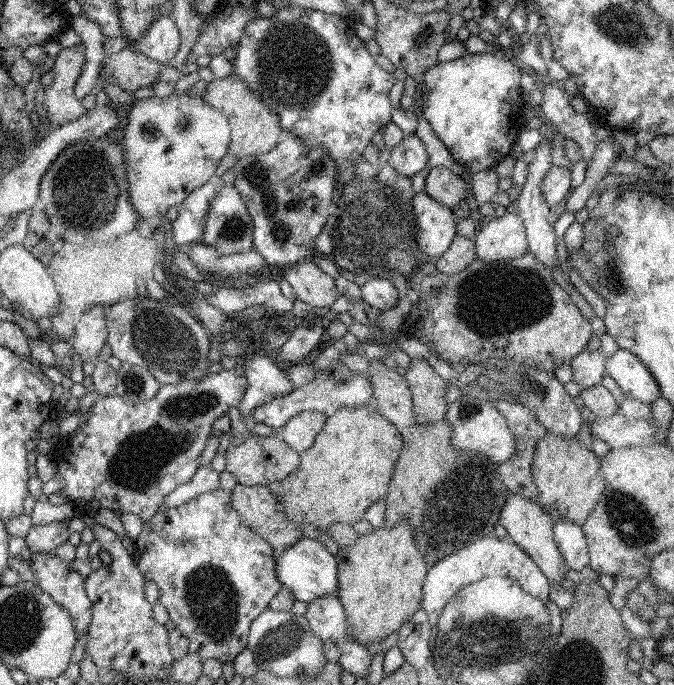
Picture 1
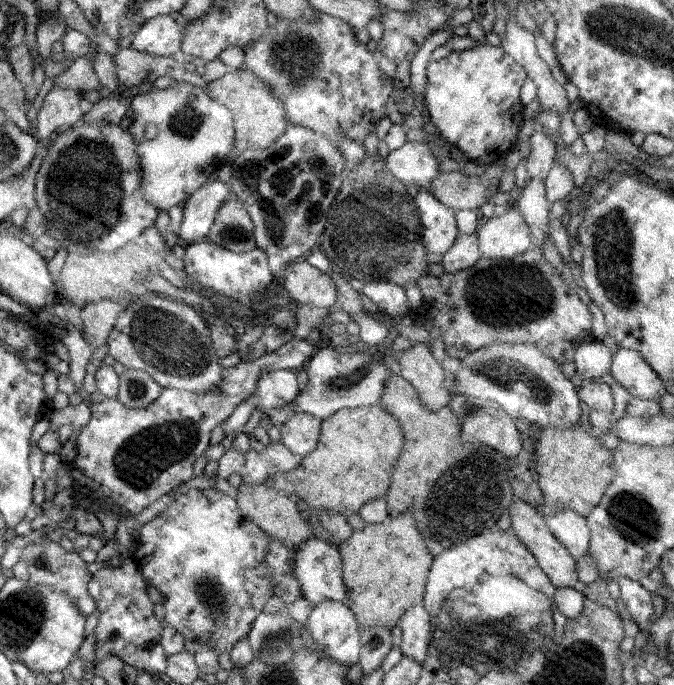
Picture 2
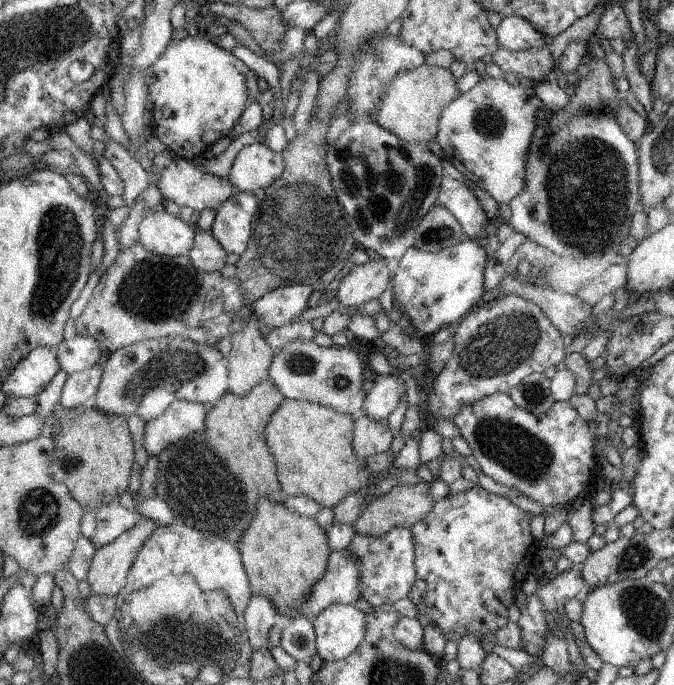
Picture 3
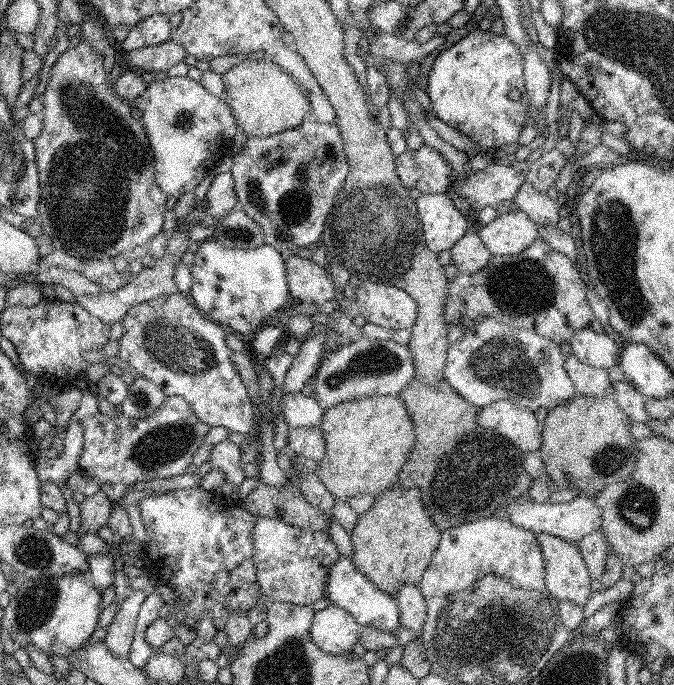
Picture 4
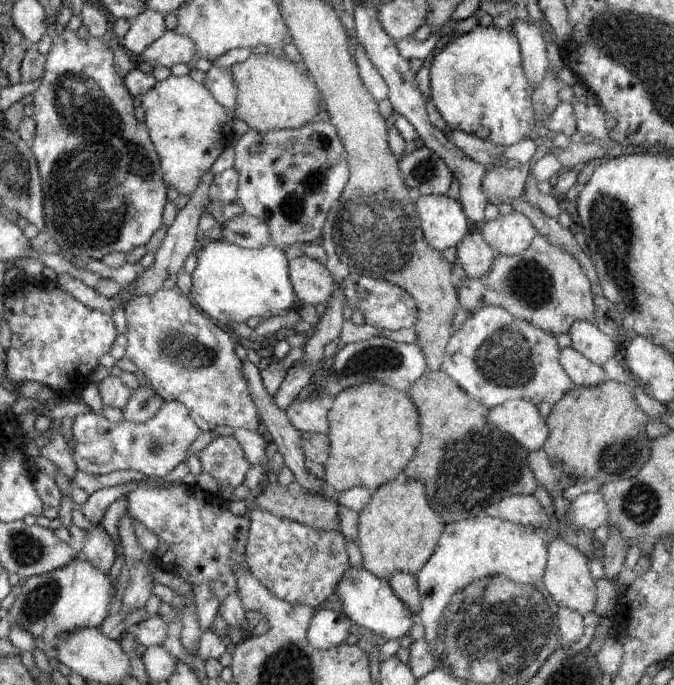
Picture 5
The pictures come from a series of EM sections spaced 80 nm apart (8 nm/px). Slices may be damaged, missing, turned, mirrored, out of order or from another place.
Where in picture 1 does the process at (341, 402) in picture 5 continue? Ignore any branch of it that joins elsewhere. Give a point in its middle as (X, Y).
(350, 468)

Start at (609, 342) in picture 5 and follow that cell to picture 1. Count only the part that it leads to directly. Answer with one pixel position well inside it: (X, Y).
(589, 368)

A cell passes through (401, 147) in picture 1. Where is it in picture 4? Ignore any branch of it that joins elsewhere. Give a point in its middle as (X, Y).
(427, 169)

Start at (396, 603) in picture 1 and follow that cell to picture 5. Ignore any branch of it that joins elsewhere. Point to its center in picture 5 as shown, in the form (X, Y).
(398, 531)

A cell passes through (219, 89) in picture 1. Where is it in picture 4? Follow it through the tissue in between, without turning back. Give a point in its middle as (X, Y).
(265, 101)

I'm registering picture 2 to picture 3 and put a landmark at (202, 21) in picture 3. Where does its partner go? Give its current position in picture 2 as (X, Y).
(471, 21)

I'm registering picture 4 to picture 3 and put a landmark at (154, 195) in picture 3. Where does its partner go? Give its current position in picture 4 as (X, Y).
(519, 195)

